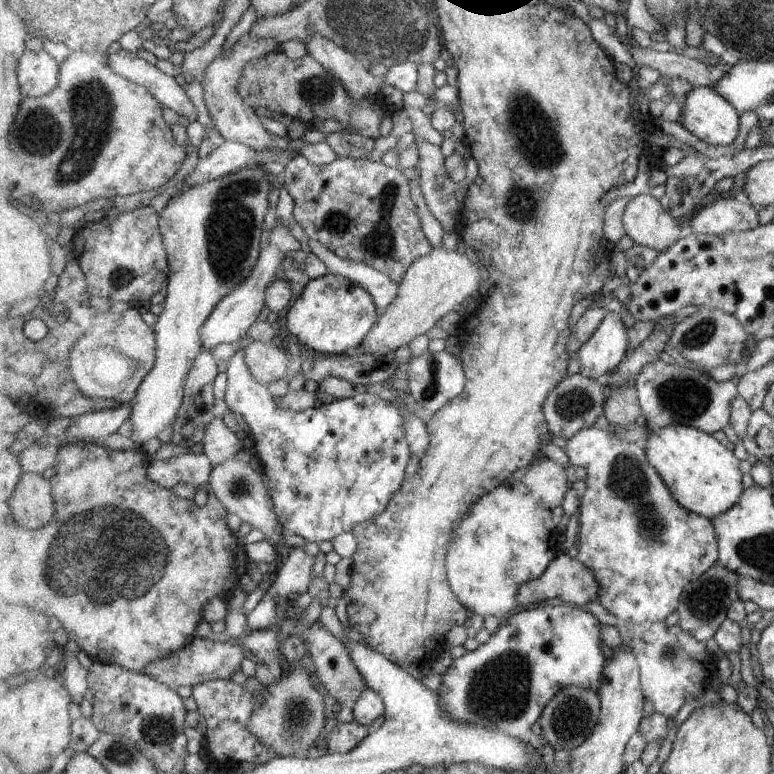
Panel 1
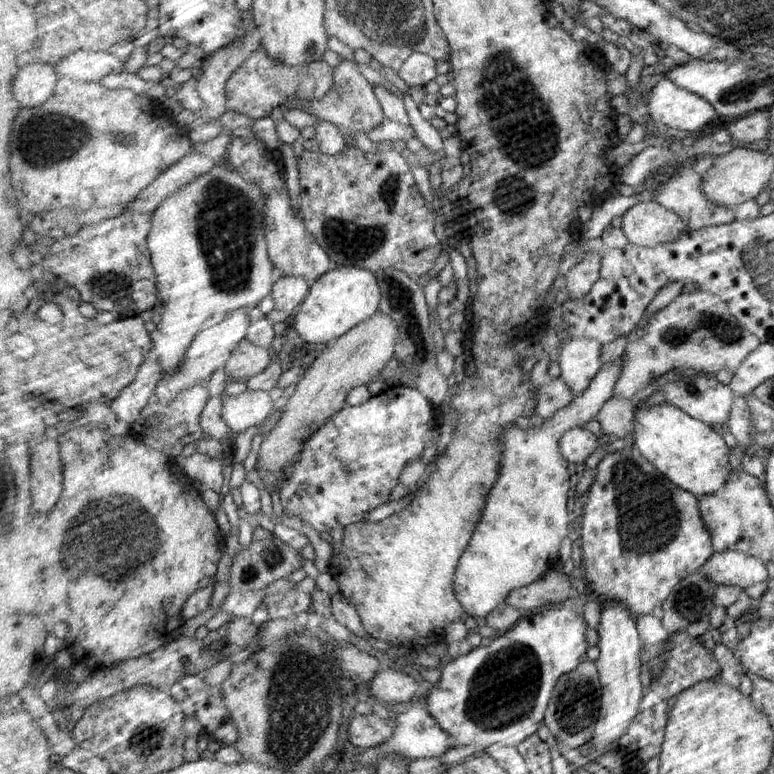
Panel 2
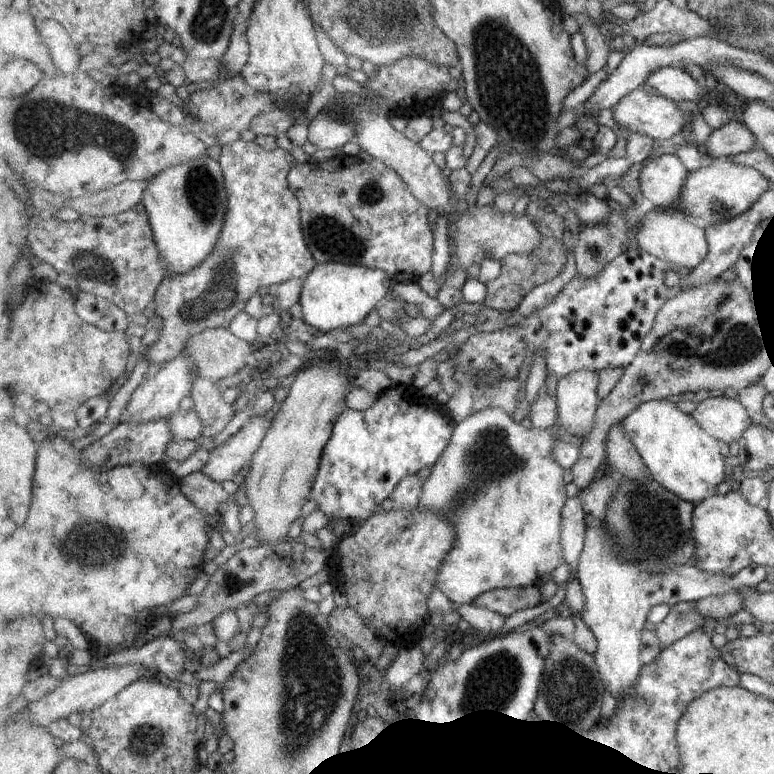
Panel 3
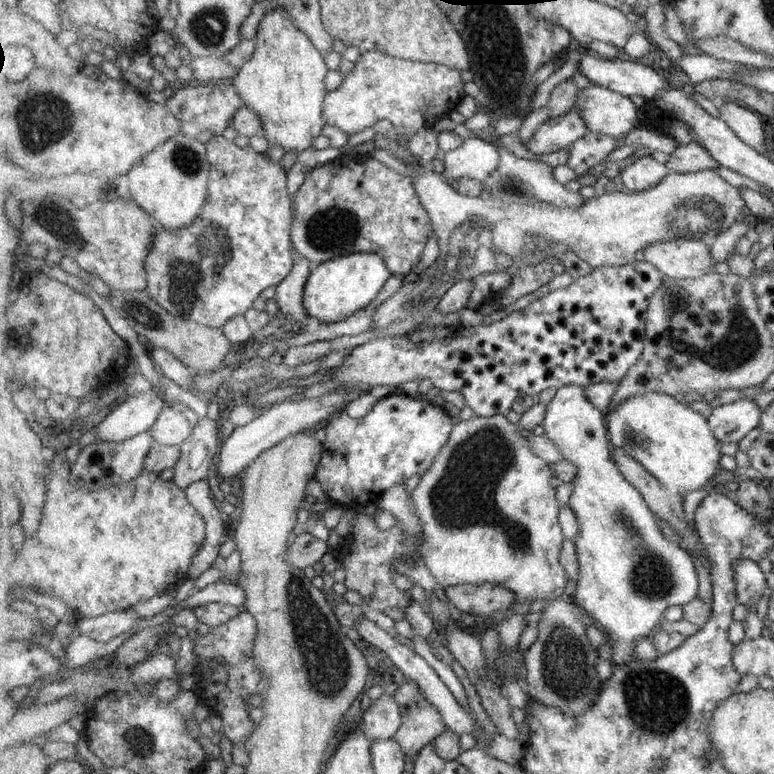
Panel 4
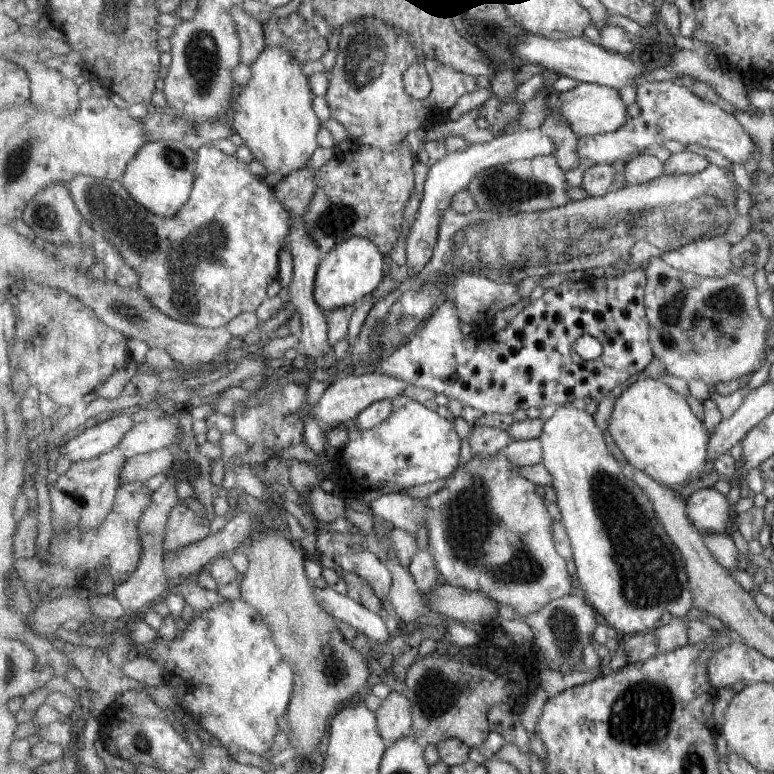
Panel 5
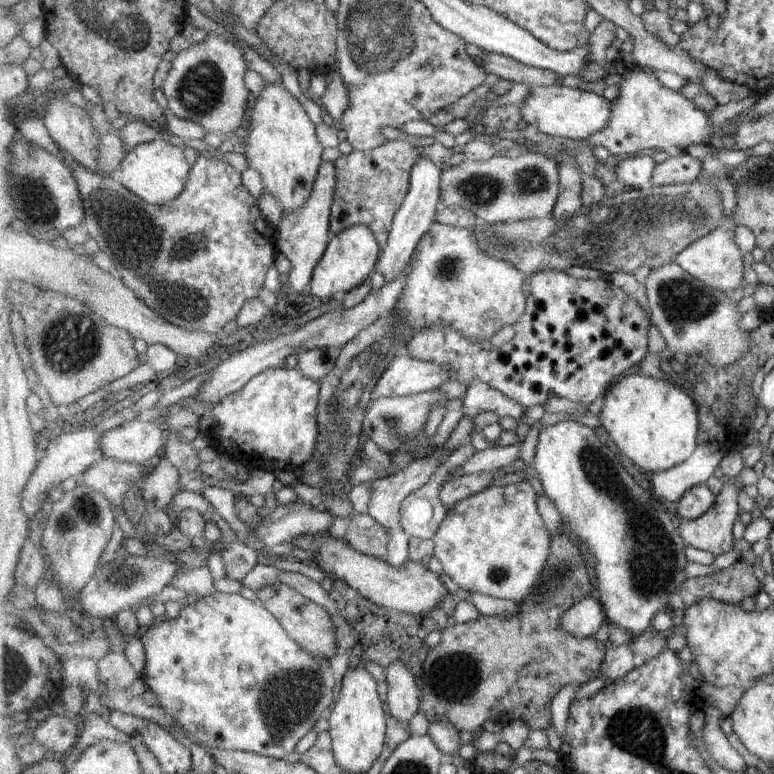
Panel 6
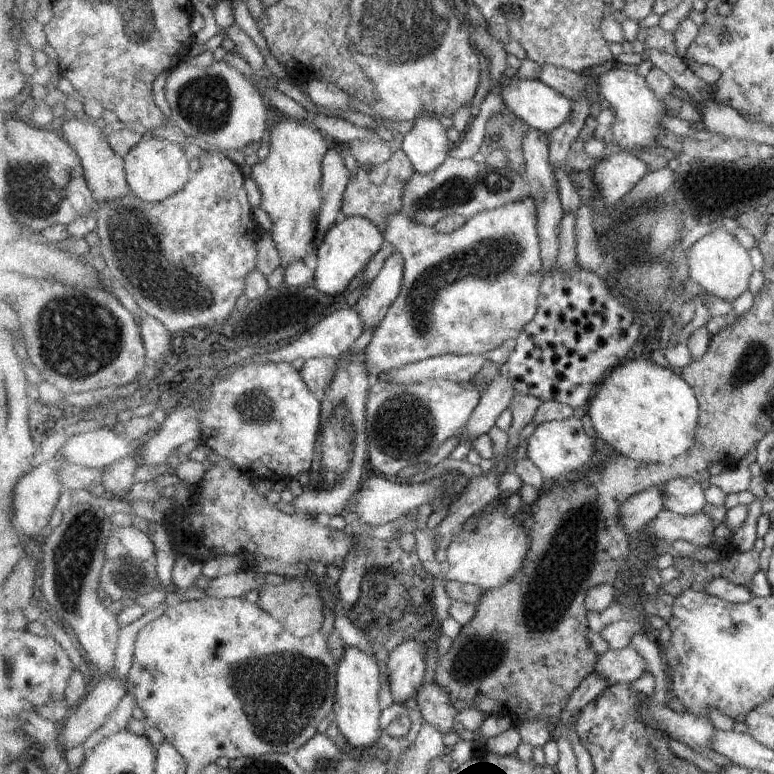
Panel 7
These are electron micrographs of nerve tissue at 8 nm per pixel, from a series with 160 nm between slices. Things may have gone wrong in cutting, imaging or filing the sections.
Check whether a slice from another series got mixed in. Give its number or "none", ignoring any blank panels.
none

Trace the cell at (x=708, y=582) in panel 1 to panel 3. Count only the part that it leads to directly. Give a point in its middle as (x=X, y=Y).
(x=683, y=620)

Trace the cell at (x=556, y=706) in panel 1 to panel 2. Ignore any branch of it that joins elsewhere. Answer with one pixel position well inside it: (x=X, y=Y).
(x=575, y=711)

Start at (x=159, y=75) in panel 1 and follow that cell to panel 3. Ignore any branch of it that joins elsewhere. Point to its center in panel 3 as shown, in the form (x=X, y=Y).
(x=64, y=51)

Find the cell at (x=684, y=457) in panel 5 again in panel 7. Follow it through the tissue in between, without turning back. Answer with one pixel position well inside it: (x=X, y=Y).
(x=644, y=412)

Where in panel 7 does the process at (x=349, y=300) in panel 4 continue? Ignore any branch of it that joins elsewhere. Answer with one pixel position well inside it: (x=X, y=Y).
(x=350, y=247)

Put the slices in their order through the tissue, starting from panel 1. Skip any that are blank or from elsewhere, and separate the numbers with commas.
1, 2, 3, 4, 5, 6, 7

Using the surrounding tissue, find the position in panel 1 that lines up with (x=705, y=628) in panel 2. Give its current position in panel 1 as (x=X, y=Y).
(x=712, y=639)

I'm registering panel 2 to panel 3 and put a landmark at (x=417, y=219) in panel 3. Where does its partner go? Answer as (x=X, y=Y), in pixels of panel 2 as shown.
(x=419, y=212)

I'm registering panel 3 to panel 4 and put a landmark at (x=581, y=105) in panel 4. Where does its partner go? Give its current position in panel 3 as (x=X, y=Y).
(x=587, y=103)

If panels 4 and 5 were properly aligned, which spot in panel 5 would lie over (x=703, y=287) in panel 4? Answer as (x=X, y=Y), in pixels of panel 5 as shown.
(x=709, y=283)

